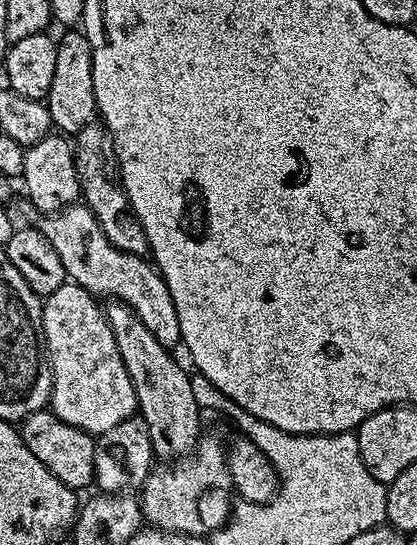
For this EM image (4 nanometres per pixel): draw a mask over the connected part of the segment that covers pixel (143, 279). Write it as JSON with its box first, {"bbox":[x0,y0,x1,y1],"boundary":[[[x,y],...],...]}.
{"bbox":[36,203,182,351],"boundary":[[[84,203],[64,207],[59,213],[47,213],[41,220],[42,222],[37,222],[36,227],[46,236],[48,243],[52,243],[56,255],[60,255],[60,263],[64,263],[66,276],[73,284],[84,287],[89,293],[94,294],[95,298],[123,301],[132,311],[136,311],[136,315],[140,315],[140,323],[144,323],[144,327],[148,327],[148,331],[152,331],[152,335],[160,339],[164,348],[174,351],[182,345],[180,315],[176,315],[176,303],[172,303],[172,295],[164,283],[162,274],[145,256],[120,251],[120,247],[116,247],[112,239],[104,235],[96,215]]]}

